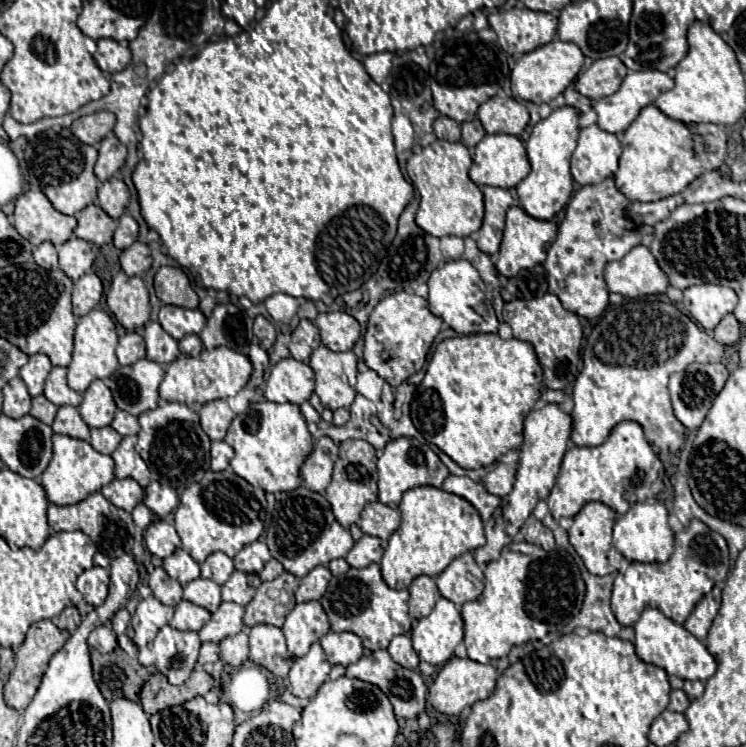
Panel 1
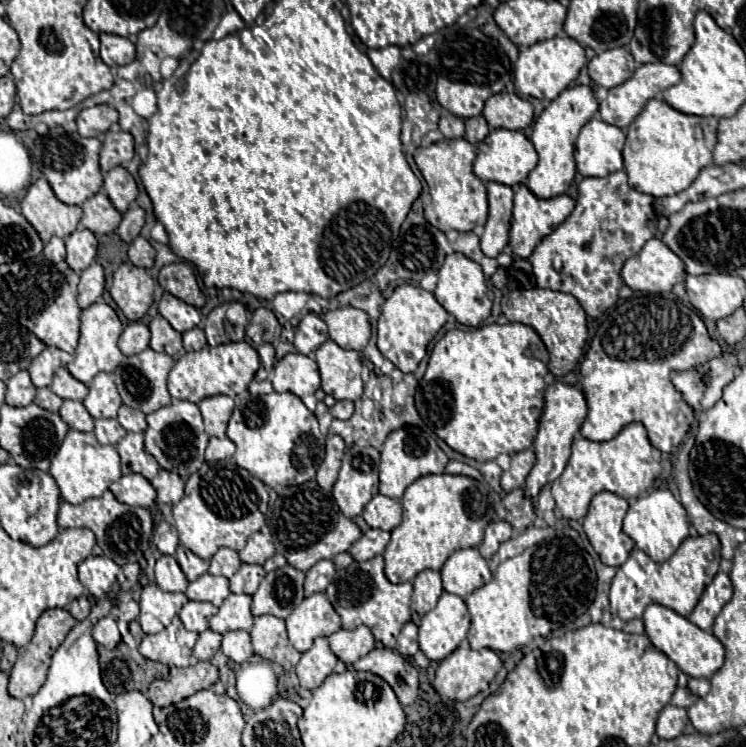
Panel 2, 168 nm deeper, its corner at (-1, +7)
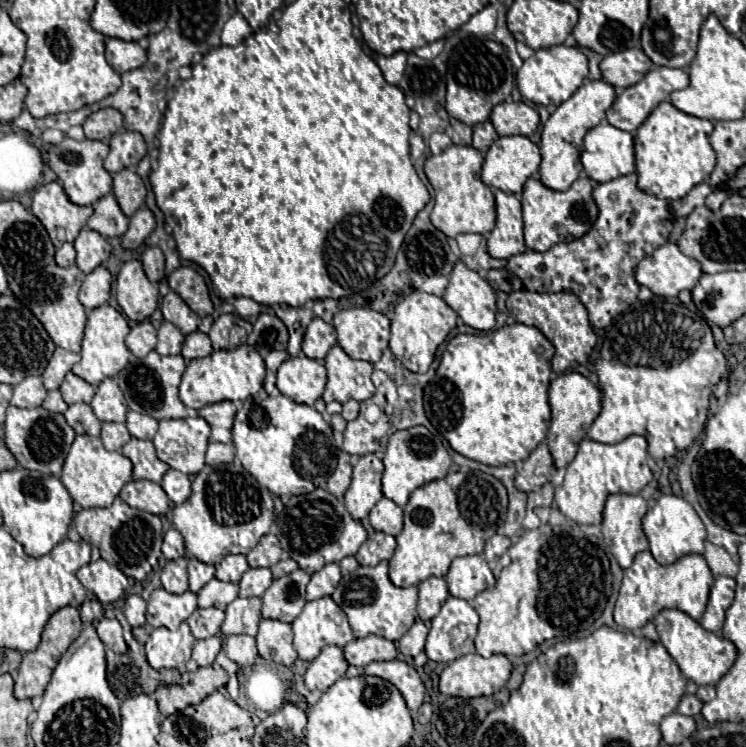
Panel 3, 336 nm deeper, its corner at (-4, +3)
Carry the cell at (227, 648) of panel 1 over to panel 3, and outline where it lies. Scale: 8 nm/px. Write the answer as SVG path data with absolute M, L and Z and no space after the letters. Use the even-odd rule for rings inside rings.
M230 635L228 641L226 641L226 645L224 645L224 651L240 667L254 665L254 661L258 657L256 639L254 637L248 637L248 635Z

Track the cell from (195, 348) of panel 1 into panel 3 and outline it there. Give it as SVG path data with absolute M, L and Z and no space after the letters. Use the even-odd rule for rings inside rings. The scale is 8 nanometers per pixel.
M194 331L190 335L186 335L186 341L184 341L184 349L182 349L182 357L192 361L192 359L198 359L198 357L206 357L212 353L212 343L210 343L210 337L202 331Z

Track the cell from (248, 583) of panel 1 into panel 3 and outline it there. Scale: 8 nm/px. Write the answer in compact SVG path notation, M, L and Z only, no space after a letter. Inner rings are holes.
M248 569L240 579L240 597L262 597L272 585L270 569Z

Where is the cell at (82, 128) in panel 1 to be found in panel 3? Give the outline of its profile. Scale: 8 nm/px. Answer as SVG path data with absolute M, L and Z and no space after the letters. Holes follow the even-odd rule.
M100 109L96 113L92 113L86 123L84 123L84 133L88 139L98 139L98 141L106 141L108 137L112 137L112 133L116 133L116 129L122 129L122 113L118 109Z

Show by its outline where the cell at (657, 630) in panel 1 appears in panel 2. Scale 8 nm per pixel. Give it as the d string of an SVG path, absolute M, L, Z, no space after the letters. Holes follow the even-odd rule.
M651 603L645 609L643 623L645 623L645 635L649 637L653 647L657 651L665 653L689 677L705 677L705 679L709 679L725 661L725 649L719 643L719 639L713 633L707 633L707 631L699 629L687 617L681 617L673 609Z

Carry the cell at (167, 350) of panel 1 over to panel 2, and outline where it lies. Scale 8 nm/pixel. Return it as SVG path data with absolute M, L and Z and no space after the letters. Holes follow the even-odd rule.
M157 315L149 321L149 331L151 331L149 347L153 351L161 351L171 357L177 357L177 353L183 349L181 333L177 333L161 315Z

